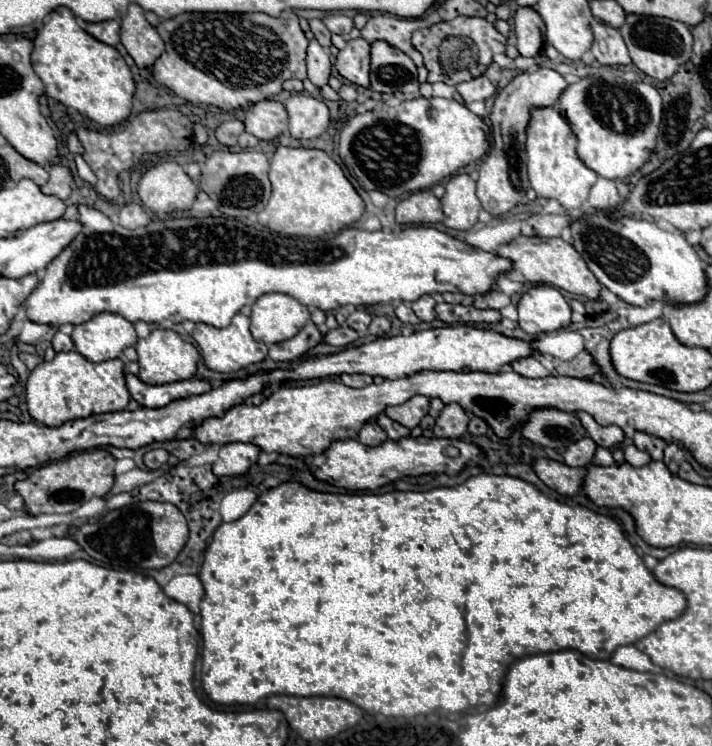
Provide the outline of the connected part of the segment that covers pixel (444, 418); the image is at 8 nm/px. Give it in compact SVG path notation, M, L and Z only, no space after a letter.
M446 404L436 420L434 436L438 438L460 438L466 432L470 418L460 404Z

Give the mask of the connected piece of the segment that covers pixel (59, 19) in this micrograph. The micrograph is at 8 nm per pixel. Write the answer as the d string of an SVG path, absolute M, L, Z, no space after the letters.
M58 8L34 38L32 68L46 86L46 94L56 102L78 110L82 116L100 126L116 126L124 122L132 110L136 90L132 72L120 52L108 44L100 44L84 32L68 8Z

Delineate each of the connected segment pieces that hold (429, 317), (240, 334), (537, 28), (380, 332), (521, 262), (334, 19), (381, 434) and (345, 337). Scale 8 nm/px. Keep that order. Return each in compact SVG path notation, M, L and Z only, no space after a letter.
M422 296L418 298L416 302L410 304L412 310L416 312L416 316L422 320L422 322L432 322L436 318L436 312L434 312L434 306L436 306L436 300L432 296Z
M236 314L232 324L226 326L226 328L214 328L210 324L198 322L194 332L192 332L192 338L200 346L206 366L210 370L216 370L216 372L236 372L236 370L242 370L242 368L246 368L250 364L258 364L268 356L268 346L262 344L262 342L256 342L252 338L250 318L244 316L244 314Z
M518 8L514 16L518 52L522 56L538 56L544 48L544 22L534 8Z
M376 316L372 318L372 324L368 326L368 332L372 336L384 336L390 330L390 320L386 316Z
M520 236L498 250L500 256L510 258L514 262L512 272L508 274L510 280L530 282L530 284L548 284L578 296L586 296L588 300L598 300L602 284L596 280L584 258L574 250L572 244L564 242L562 238L528 238Z
M330 14L324 18L324 24L328 26L330 32L334 34L340 34L340 36L348 36L350 30L352 30L352 18L344 16L344 14Z
M376 422L364 424L364 428L362 428L360 434L358 434L358 440L360 440L362 444L366 444L366 446L378 446L378 444L382 444L386 438L388 438L386 432L384 432Z
M340 326L340 328L334 328L334 330L324 330L324 342L330 344L330 346L344 348L344 346L352 344L356 338L358 338L358 334L350 326Z

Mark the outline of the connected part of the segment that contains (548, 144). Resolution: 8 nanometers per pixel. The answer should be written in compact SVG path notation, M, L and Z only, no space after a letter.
M554 106L532 112L528 140L526 140L526 154L528 154L530 186L538 196L554 198L566 210L580 208L588 200L588 192L596 184L598 174L586 168L578 158L576 136L572 134L568 122L560 116L560 112Z

